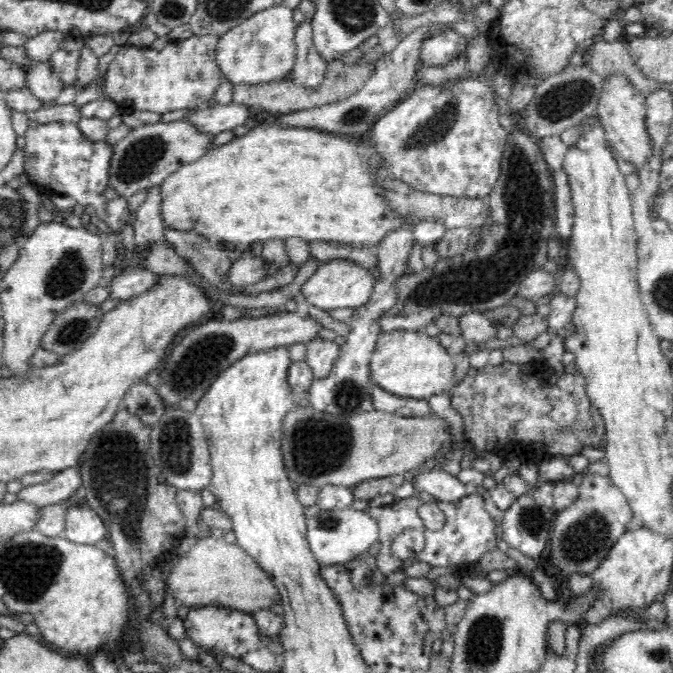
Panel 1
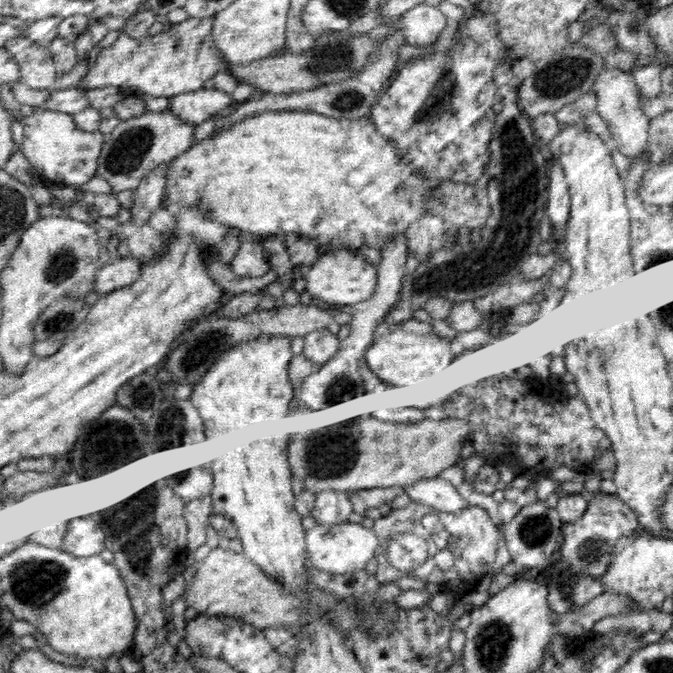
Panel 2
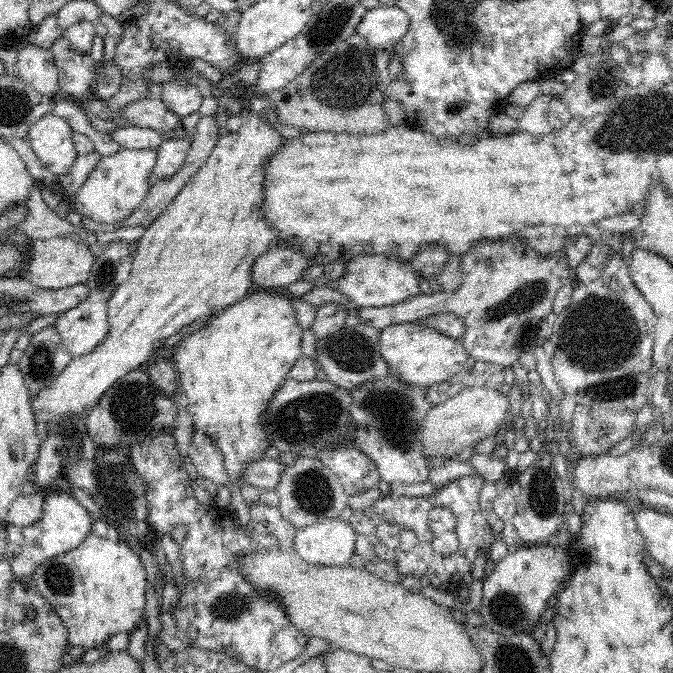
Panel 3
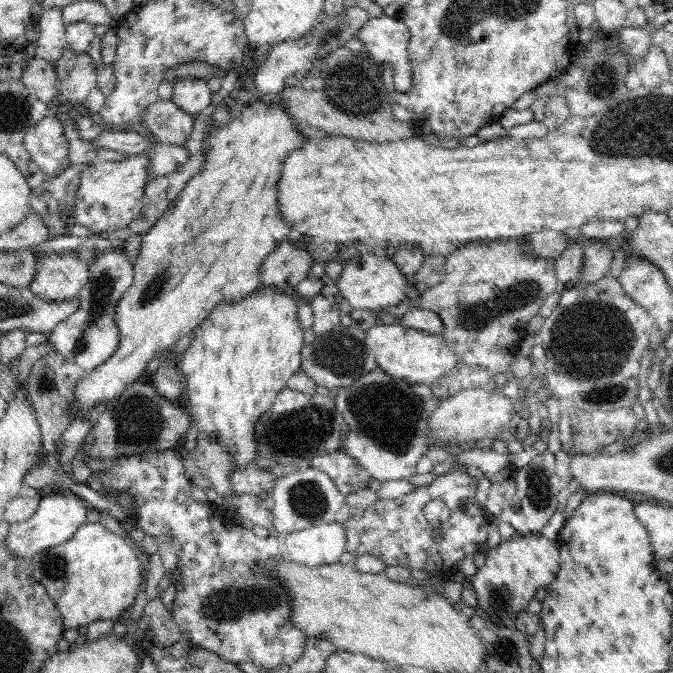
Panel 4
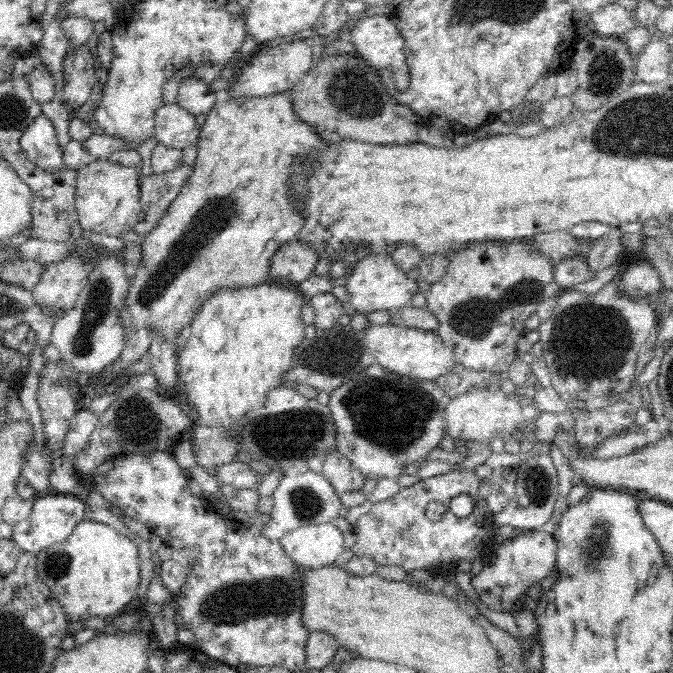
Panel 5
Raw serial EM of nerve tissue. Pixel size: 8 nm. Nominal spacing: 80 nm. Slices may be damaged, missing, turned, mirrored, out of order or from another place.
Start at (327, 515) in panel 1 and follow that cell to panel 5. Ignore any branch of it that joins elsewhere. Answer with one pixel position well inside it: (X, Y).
(320, 545)

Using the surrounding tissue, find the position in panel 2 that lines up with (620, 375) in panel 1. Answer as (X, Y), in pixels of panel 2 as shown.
(627, 395)

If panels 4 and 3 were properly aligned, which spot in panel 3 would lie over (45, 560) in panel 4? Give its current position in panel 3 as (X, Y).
(53, 571)

